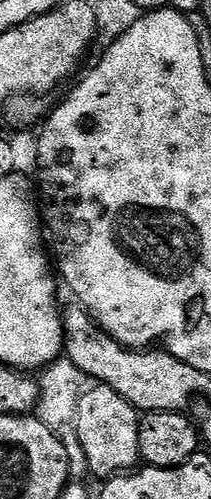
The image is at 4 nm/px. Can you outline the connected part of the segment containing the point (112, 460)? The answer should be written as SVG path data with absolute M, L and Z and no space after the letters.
M96 384L85 389L78 404L76 431L82 444L82 452L86 452L86 464L93 475L97 474L100 480L107 480L117 474L131 471L140 462L140 420L141 415L137 410L126 400L122 400L122 396L114 392L114 388Z

